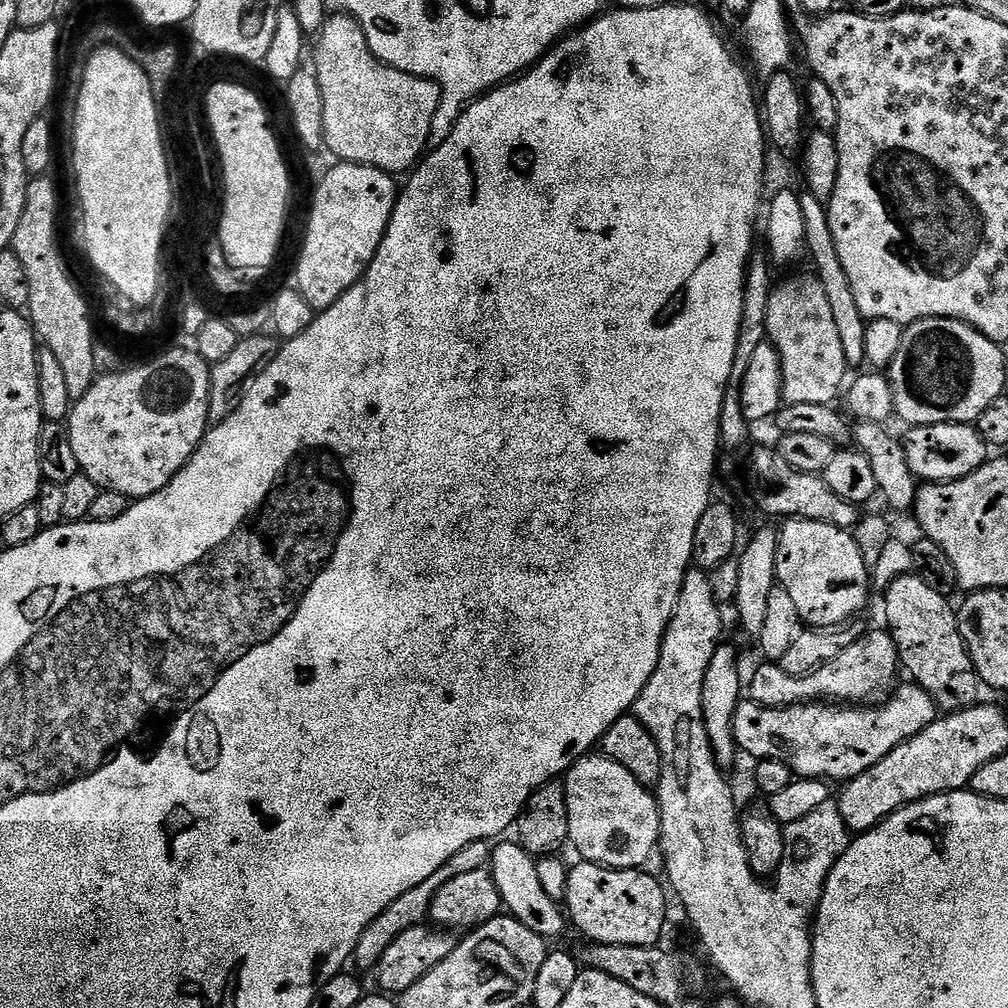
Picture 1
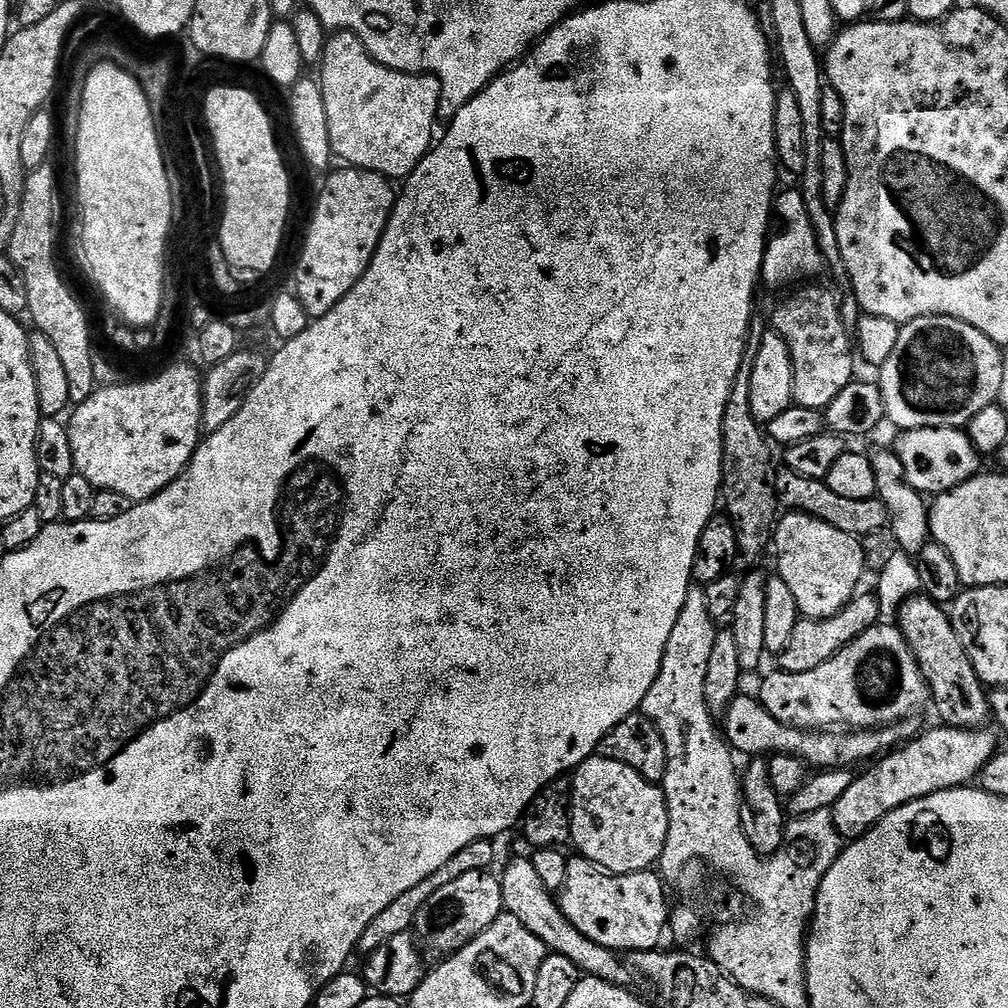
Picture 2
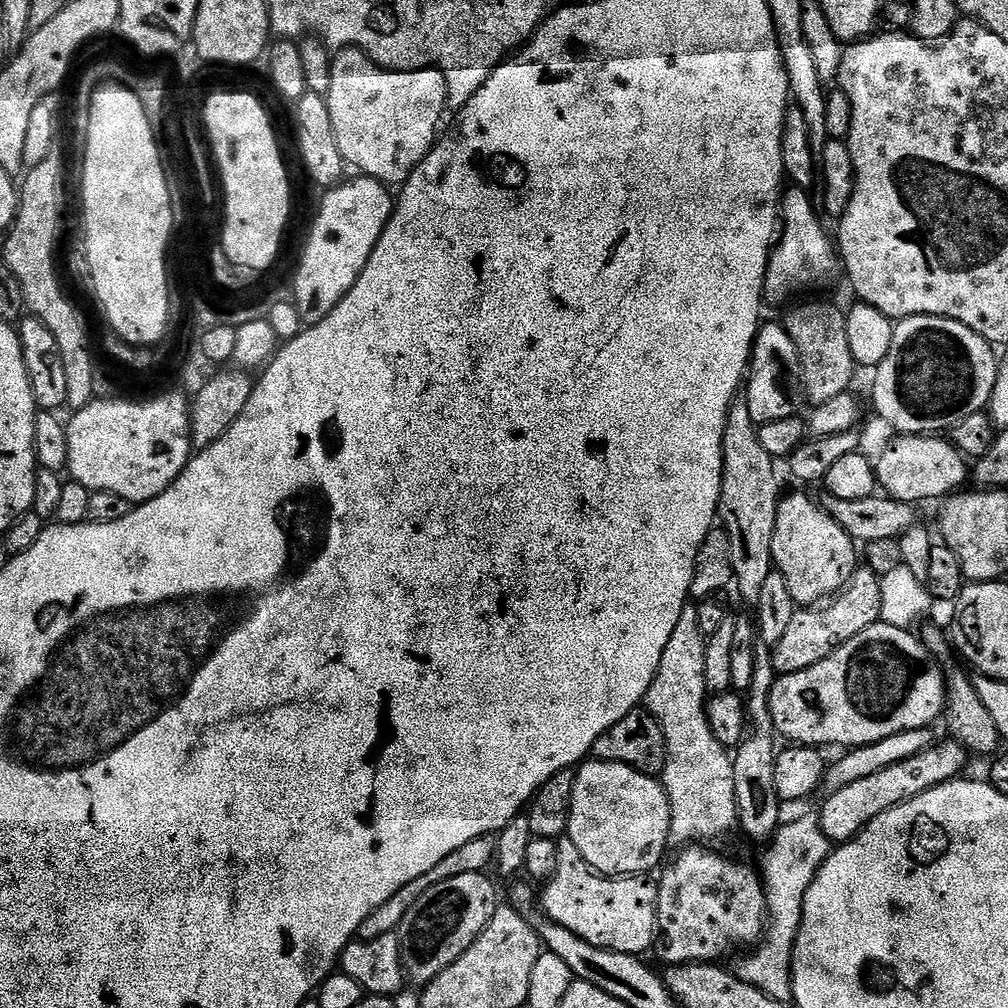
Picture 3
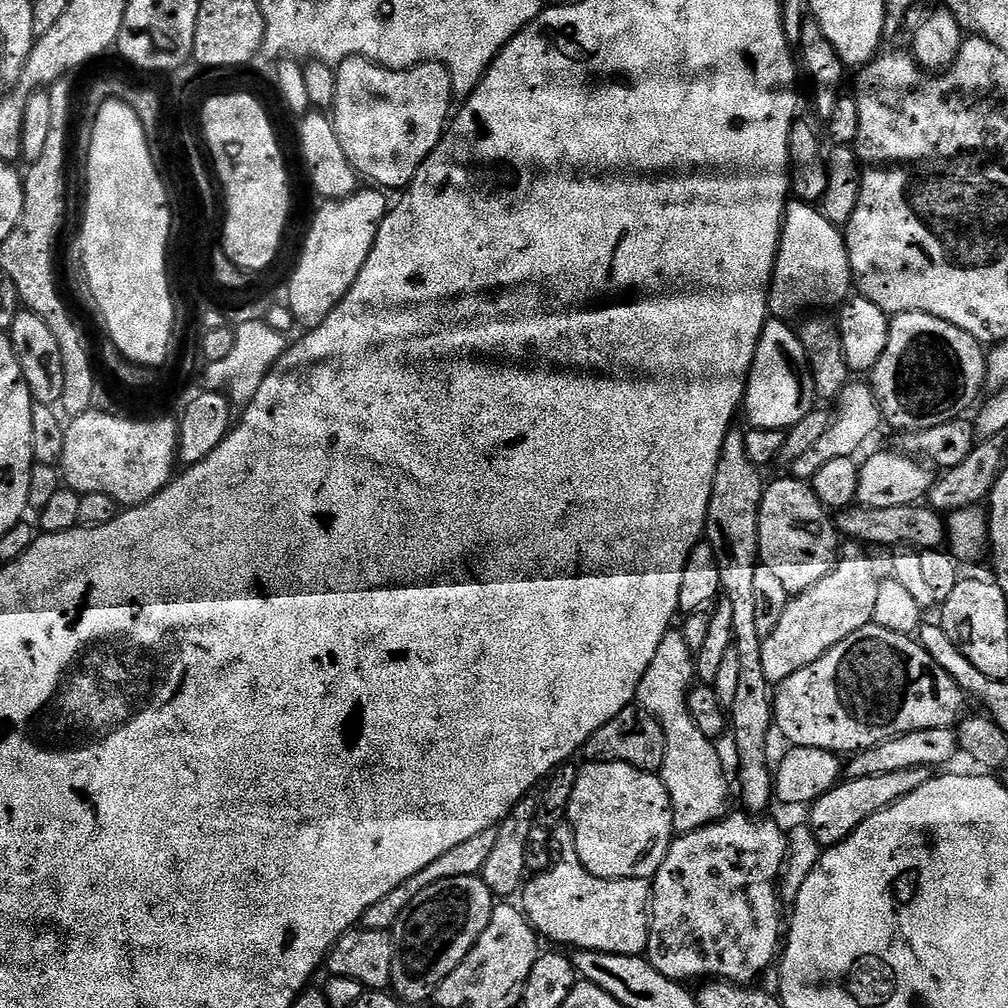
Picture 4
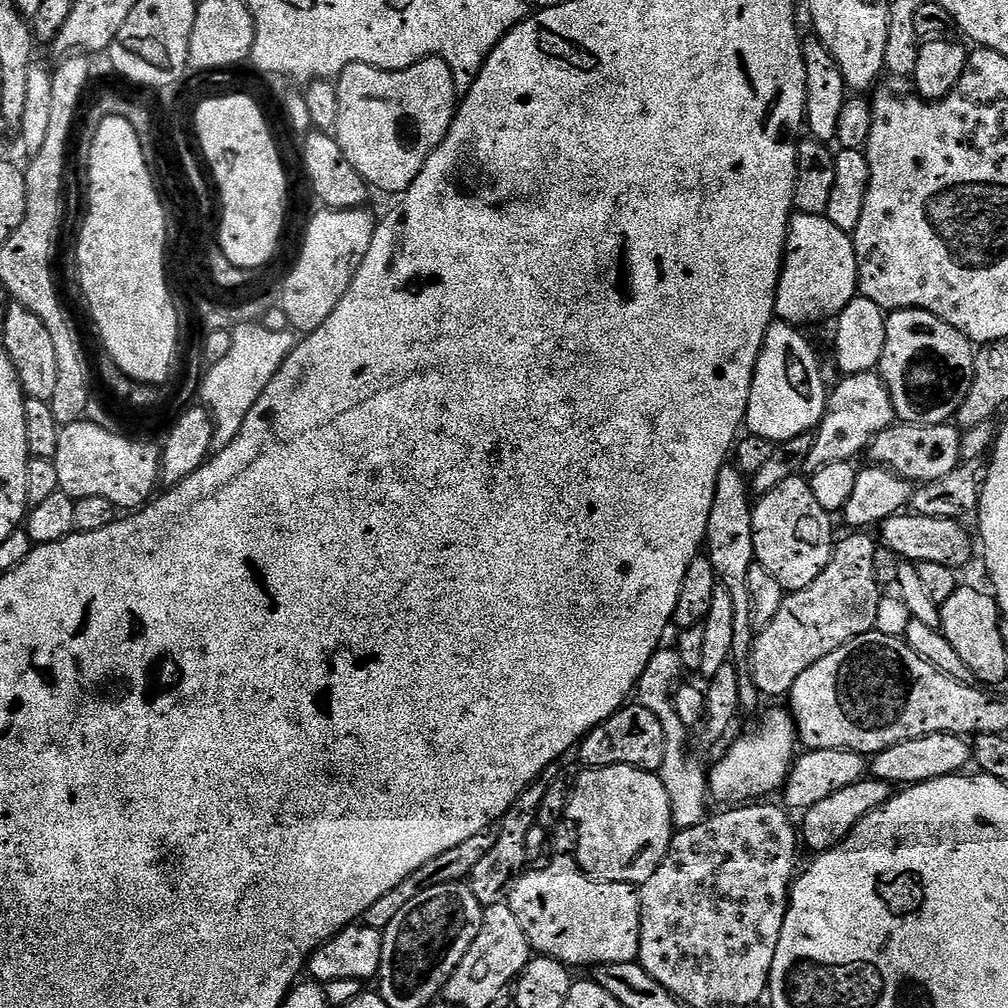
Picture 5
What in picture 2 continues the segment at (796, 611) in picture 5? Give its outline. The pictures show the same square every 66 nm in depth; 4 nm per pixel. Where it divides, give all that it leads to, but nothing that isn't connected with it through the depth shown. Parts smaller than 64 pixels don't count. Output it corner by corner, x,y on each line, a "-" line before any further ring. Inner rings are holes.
857,594
838,614
834,614
825,620
809,620
801,618
798,626
794,626
794,634
786,650
778,657
778,668
782,672
802,674
806,670
821,670
850,642
854,642
866,630
870,630
875,624
881,623
879,602
875,595
863,596

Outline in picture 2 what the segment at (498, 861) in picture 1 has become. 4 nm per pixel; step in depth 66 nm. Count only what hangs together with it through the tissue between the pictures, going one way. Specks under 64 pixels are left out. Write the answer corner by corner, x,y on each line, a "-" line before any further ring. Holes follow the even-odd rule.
525,855
510,861
504,872
499,873
499,878
504,912
518,918
518,922
522,922
522,926
526,926
526,930
530,930
534,938
538,938
548,947
549,953
557,952
562,954
562,958
570,958
570,962
574,962
574,966
578,966
583,975
602,978
602,982
610,982
619,988
633,987
634,973
627,963
613,949
598,946
590,938
586,938
586,934
579,932
560,913
557,897
548,892
546,886
542,886
531,858

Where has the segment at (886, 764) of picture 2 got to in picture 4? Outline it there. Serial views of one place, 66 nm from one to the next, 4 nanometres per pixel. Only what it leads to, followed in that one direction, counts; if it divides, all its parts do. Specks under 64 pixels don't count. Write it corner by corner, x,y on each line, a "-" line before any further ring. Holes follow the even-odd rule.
911,768
894,770
894,774
874,774
874,778
845,779
810,805
807,809
806,827
814,834
821,849
835,848
851,836
858,826
862,826
862,822
886,810
891,804
897,804
903,796
908,796
918,786
933,779
933,776
931,768

